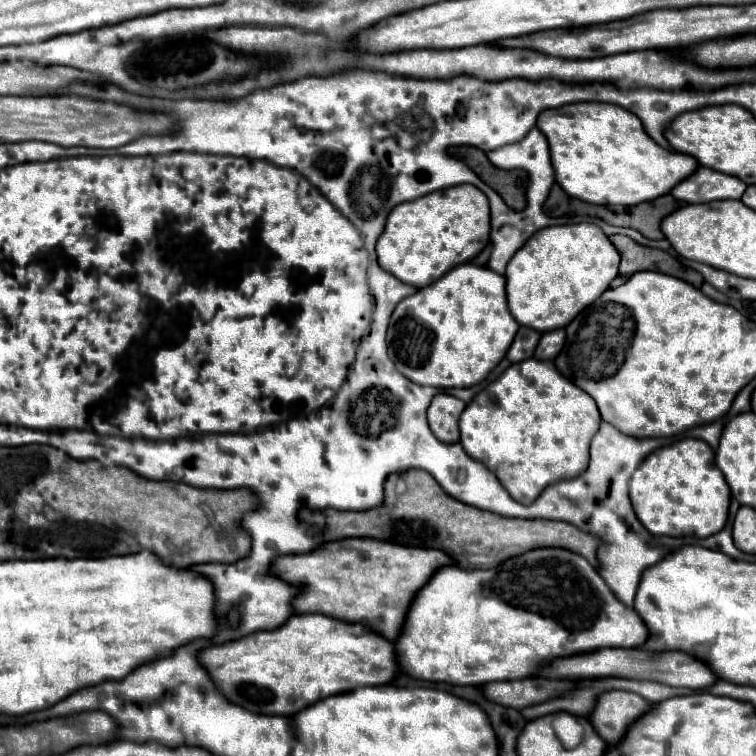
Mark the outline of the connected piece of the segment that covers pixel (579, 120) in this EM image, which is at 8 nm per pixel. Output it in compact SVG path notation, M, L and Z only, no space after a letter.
M587 101L559 109L545 109L545 113L541 113L537 119L537 127L549 141L551 163L561 189L571 197L595 205L637 205L643 201L653 201L661 195L667 195L681 179L687 179L699 167L699 163L689 155L659 147L645 133L637 115L609 103Z

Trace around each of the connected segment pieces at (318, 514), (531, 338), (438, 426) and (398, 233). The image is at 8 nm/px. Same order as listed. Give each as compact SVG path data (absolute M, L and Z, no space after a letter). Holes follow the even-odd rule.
M407 471L401 475L391 475L385 483L385 505L369 511L303 511L301 519L321 527L325 541L343 537L373 537L383 541L393 541L411 547L433 547L449 551L459 567L465 569L491 569L509 557L517 557L537 547L561 547L573 549L585 557L593 567L599 567L597 547L601 541L591 533L577 529L565 521L547 519L515 519L501 517L471 505L465 505L449 497L441 485L425 471ZM457 547L465 547L465 553L455 553Z
M519 327L517 335L515 335L515 341L509 347L509 351L507 351L507 359L511 363L531 359L533 357L533 349L537 347L537 341L539 339L541 339L541 333L539 331L529 329L529 327Z
M439 393L433 397L427 419L435 437L443 443L459 441L459 415L465 409L465 403L453 395Z
M455 185L397 205L397 209L389 213L387 225L381 237L377 239L375 249L377 249L377 263L381 269L395 275L403 283L421 289L443 277L449 269L473 261L487 247L487 243L489 243L489 201L485 193L475 185Z

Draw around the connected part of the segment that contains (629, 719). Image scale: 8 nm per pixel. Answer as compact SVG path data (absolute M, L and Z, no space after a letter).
M609 691L599 697L599 703L589 717L595 731L609 743L621 741L621 733L641 717L641 713L649 711L653 703L645 701L637 693L629 691Z

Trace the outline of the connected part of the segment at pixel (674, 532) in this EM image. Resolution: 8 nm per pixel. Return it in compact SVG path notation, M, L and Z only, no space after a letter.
M693 437L653 451L633 473L629 495L643 527L653 535L667 537L711 537L719 533L727 523L731 503L729 485L715 467L713 449Z

